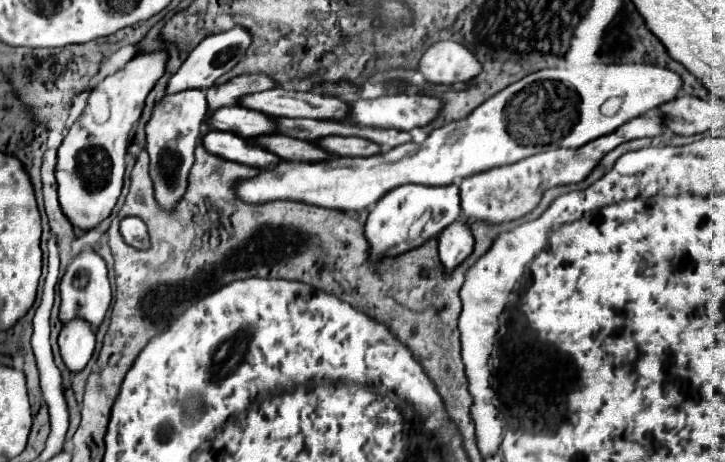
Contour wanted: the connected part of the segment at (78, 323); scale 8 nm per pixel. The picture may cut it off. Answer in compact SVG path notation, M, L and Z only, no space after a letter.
M73 318L63 324L59 334L63 362L71 372L79 372L89 362L95 348L95 330L83 318Z

